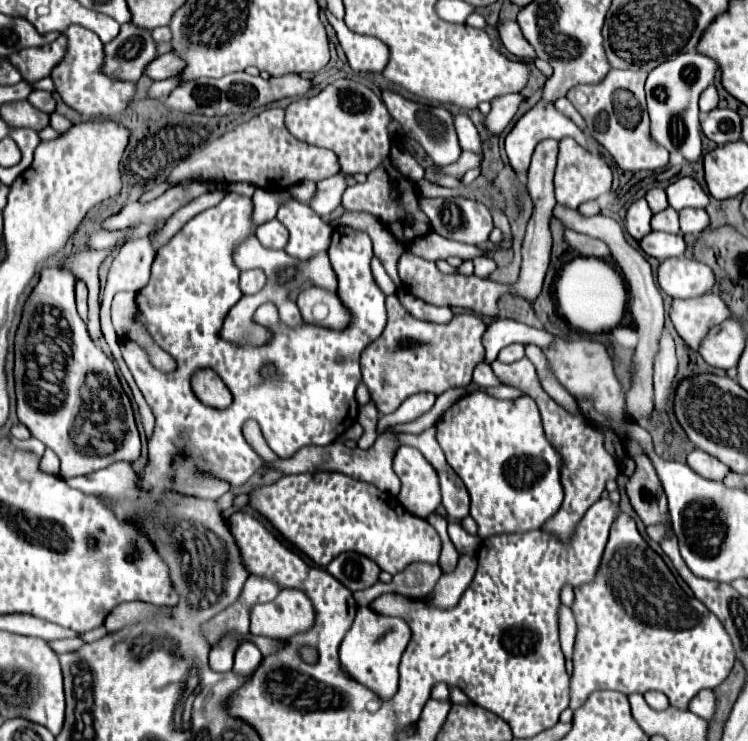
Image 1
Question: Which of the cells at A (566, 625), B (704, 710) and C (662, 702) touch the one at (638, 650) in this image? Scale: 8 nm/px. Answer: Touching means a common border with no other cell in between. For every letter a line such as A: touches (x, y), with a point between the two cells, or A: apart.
A: touches (575, 639)
B: touches (698, 693)
C: touches (659, 691)

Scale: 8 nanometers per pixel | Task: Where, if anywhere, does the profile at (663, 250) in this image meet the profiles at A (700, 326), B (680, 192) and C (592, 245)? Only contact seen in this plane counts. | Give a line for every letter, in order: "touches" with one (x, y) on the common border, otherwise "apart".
A: apart
B: apart
C: apart

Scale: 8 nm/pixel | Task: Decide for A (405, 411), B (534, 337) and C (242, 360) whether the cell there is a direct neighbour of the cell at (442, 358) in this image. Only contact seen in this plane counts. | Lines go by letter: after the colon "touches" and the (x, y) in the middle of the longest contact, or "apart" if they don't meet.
A: touches (412, 395)
B: touches (483, 342)
C: touches (374, 339)

